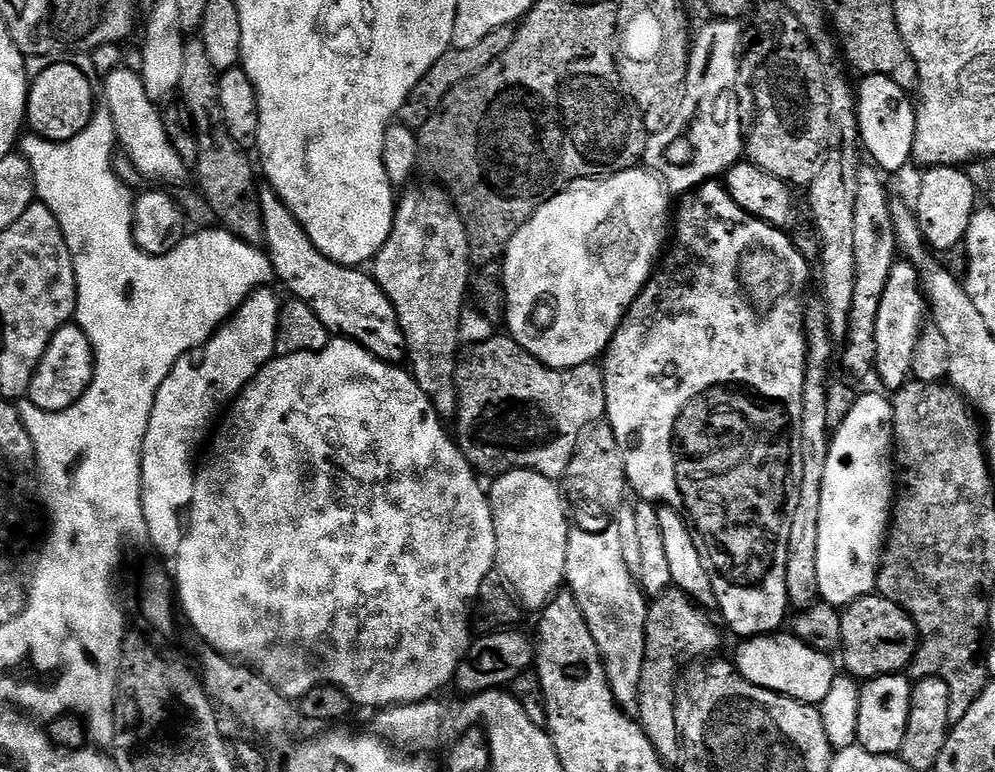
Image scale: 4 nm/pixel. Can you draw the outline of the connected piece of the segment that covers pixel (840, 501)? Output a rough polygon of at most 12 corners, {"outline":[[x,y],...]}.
{"outline":[[891,399],[831,433],[818,590],[877,591],[897,492]]}

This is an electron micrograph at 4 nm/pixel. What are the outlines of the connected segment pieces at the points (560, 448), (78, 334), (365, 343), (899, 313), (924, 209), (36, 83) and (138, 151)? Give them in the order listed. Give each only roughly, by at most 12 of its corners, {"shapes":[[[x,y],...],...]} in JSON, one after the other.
{"shapes":[[[507,334],[457,359],[454,439],[480,474],[567,477],[608,411],[599,363]],[[79,324],[52,335],[27,399],[66,410],[90,386],[96,360]],[[260,188],[275,279],[329,333],[403,365],[406,338],[375,276],[323,256]],[[912,262],[896,263],[878,306],[874,376],[912,376],[926,296]],[[932,166],[914,203],[924,243],[964,243],[978,193],[963,167]],[[62,62],[33,75],[26,124],[69,140],[92,121],[89,73]],[[139,71],[104,80],[103,107],[141,177],[186,171]]]}

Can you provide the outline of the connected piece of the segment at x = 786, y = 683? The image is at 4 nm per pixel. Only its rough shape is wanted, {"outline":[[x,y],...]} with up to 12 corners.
{"outline":[[795,634],[745,639],[736,670],[818,706],[838,674]]}

